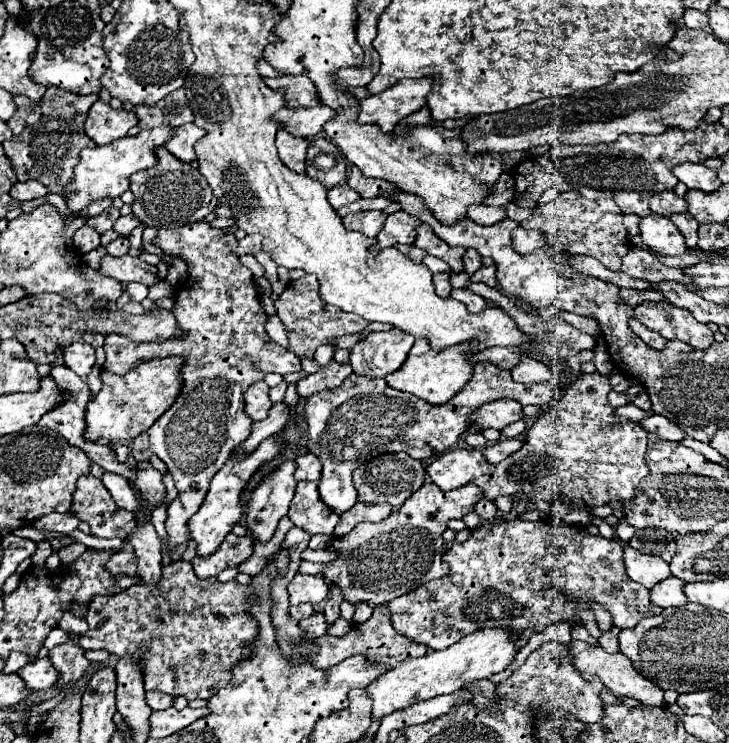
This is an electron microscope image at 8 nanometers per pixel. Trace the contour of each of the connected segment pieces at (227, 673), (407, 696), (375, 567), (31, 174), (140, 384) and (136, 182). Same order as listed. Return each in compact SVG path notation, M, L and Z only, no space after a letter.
M176 561L162 569L162 577L156 585L132 585L130 589L110 595L94 597L88 605L86 617L90 629L78 637L78 645L84 649L106 649L118 657L126 657L136 649L146 649L142 657L144 687L146 691L162 691L168 695L184 695L186 699L210 699L232 677L232 665L252 653L252 641L256 641L256 621L248 617L248 585L236 581L220 583L216 577L196 577L192 563Z
M500 627L480 629L480 631L474 631L462 637L452 647L400 663L398 667L384 673L378 681L374 681L366 689L372 697L372 719L382 719L398 709L410 707L418 701L432 699L436 695L454 693L474 679L486 679L494 673L504 671L510 663L514 663L516 653L520 651L516 647L518 635L520 631L510 631L510 629L500 629Z
M426 483L382 523L360 523L348 535L334 537L328 551L338 551L340 555L326 565L322 575L342 591L346 601L374 605L384 605L432 579L440 579L450 571L442 561L440 547L446 523L474 511L480 499L482 489L476 485L464 485L444 493L436 485Z
M48 87L40 105L28 101L28 97L14 95L16 113L10 117L8 127L12 129L14 137L4 141L4 153L12 163L12 169L18 181L36 179L48 187L50 193L62 193L64 185L72 181L72 171L80 161L80 151L84 147L94 147L96 143L86 137L84 121L92 103L98 99L98 93L90 95L76 95L64 89Z
M172 355L164 359L154 359L150 363L140 363L134 371L124 377L102 371L104 387L102 391L88 403L86 409L86 439L96 441L100 437L108 441L126 441L134 439L140 433L148 431L154 421L166 413L182 389L180 369L184 365L184 357Z
M166 147L156 149L158 163L152 169L134 173L130 177L130 191L134 193L132 213L138 217L140 223L146 227L180 227L194 221L204 219L208 213L212 213L218 205L216 197L212 195L212 189L208 181L200 175L198 163L182 163L180 159L172 157Z

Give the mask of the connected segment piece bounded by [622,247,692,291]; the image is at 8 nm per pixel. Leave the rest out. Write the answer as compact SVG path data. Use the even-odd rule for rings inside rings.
M632 247L628 251L628 255L622 259L622 271L636 279L644 279L648 283L678 281L692 291L692 281L688 281L688 277L684 277L680 269L662 265L654 255L650 255L648 251L642 251L640 247Z

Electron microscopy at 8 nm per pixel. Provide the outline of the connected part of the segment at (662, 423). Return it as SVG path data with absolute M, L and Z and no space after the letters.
M652 415L652 417L646 417L642 423L640 423L648 433L656 433L668 441L682 441L686 439L686 433L680 433L680 427L672 421L668 421L666 417L662 415Z

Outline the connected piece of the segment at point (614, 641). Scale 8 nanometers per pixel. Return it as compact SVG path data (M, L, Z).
M608 631L608 633L602 633L602 637L598 639L600 647L604 647L608 653L618 653L618 635L616 631Z

